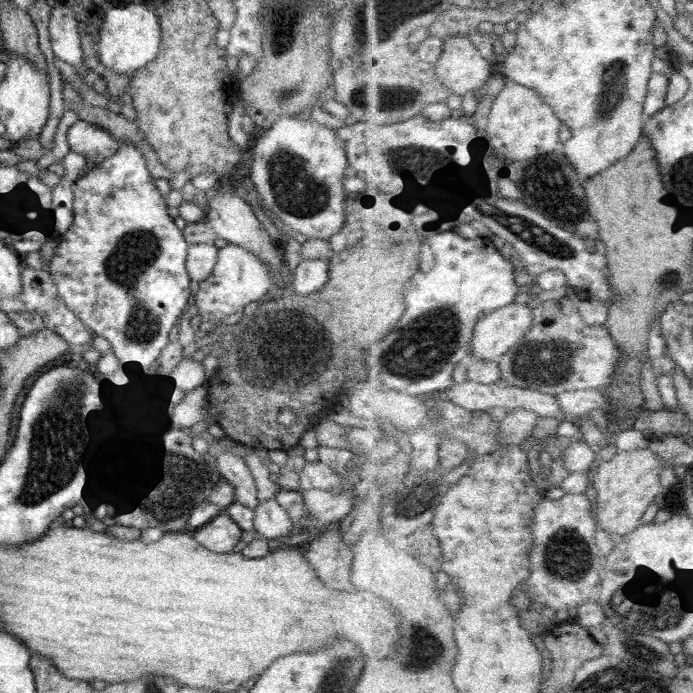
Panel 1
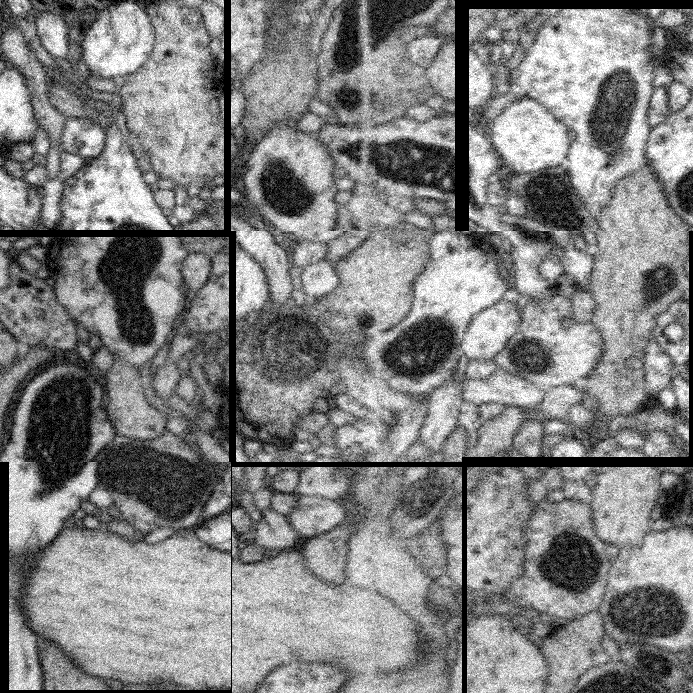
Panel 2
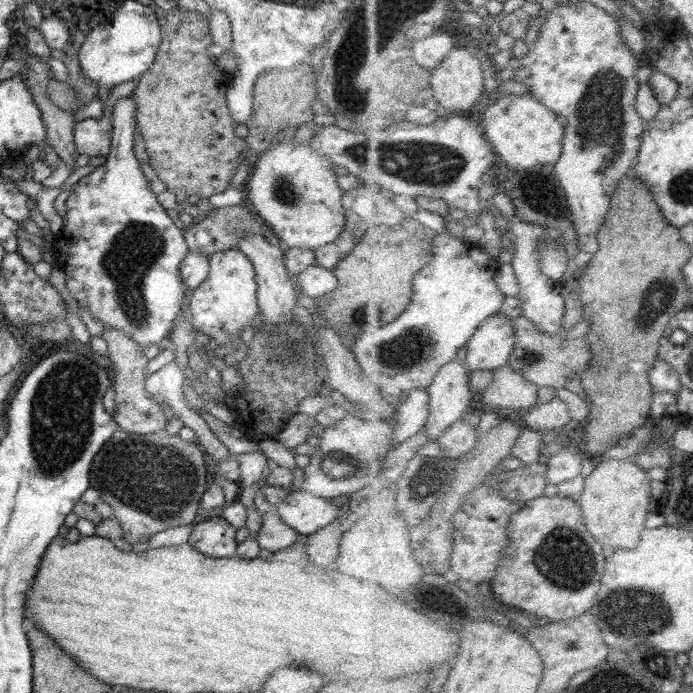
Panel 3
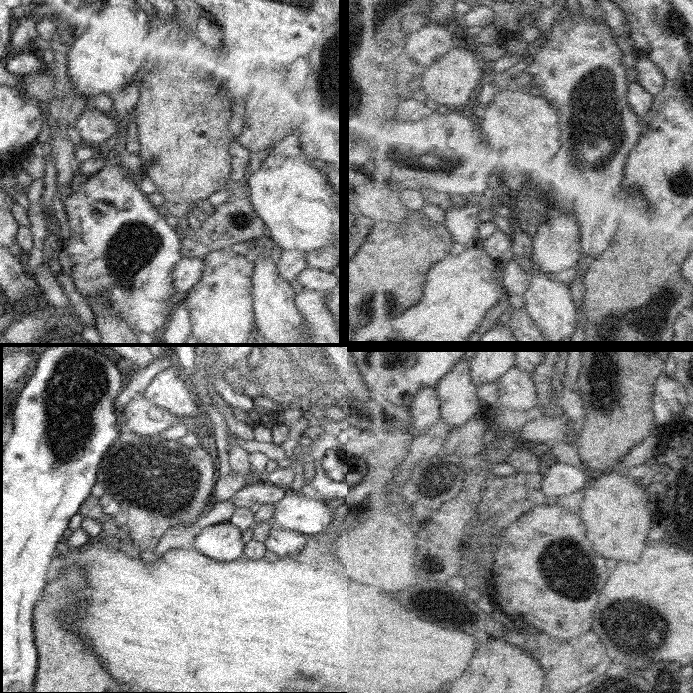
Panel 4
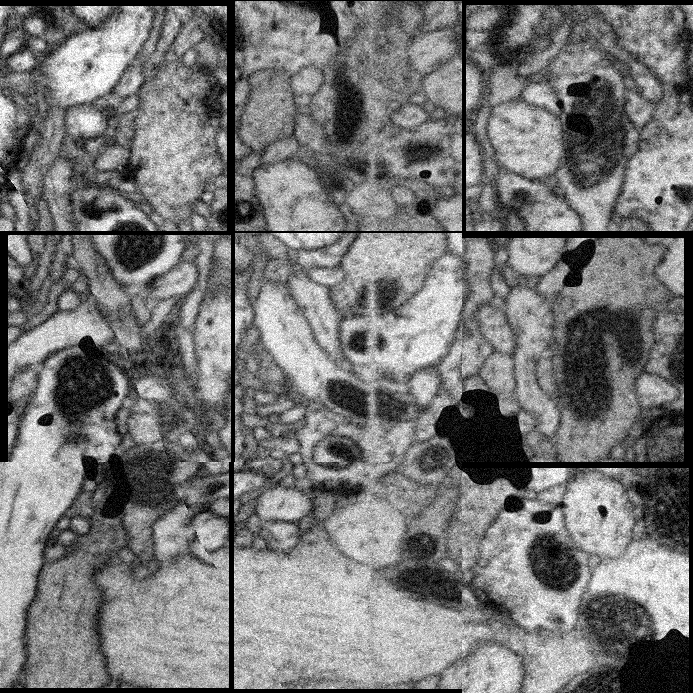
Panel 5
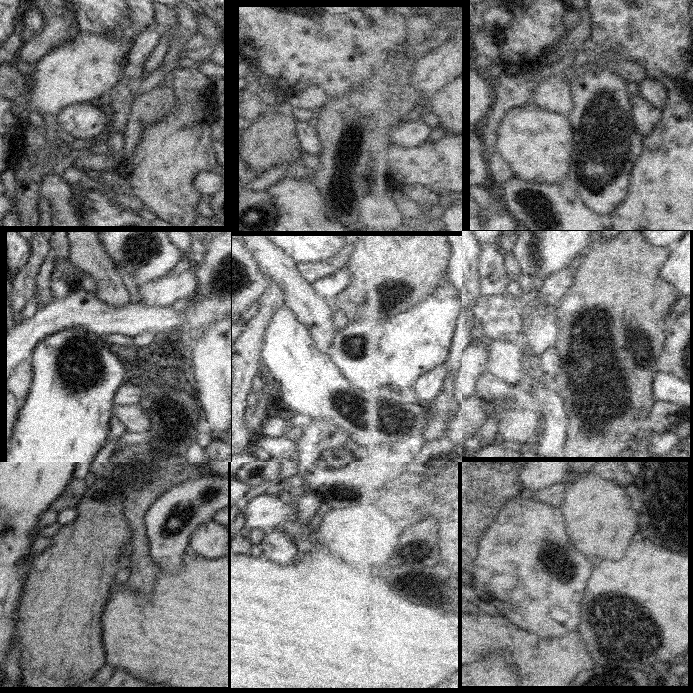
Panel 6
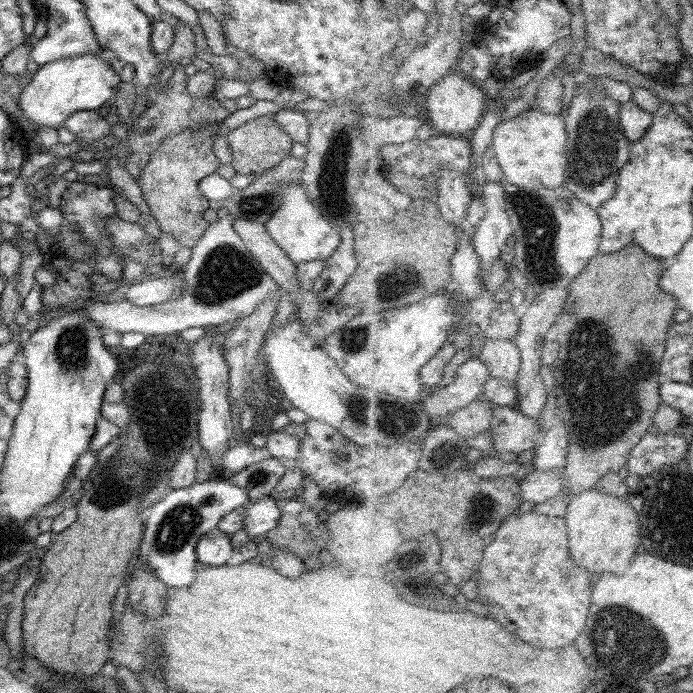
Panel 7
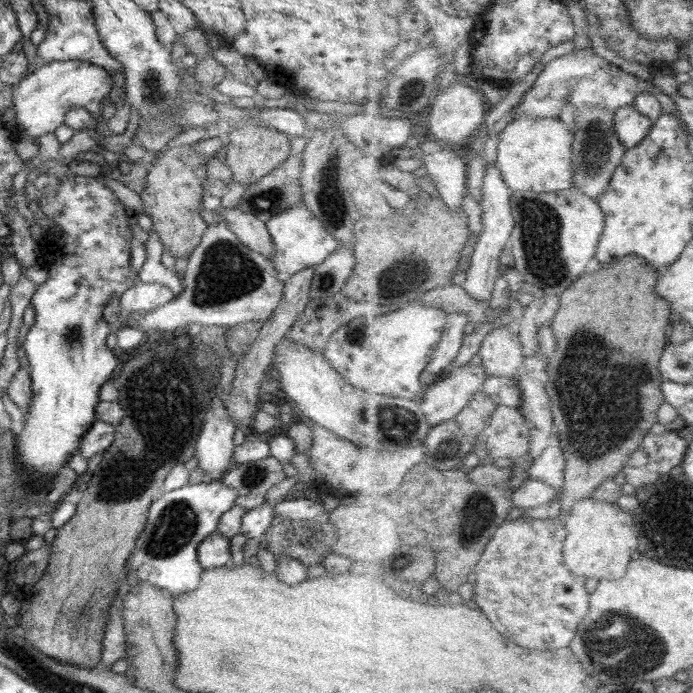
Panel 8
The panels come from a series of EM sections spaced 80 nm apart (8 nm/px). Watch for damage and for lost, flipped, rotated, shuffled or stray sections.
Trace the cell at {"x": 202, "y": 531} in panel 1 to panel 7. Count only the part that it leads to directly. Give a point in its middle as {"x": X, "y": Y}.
{"x": 214, "y": 549}

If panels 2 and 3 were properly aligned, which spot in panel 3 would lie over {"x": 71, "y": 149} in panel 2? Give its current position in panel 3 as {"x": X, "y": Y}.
{"x": 78, "y": 150}

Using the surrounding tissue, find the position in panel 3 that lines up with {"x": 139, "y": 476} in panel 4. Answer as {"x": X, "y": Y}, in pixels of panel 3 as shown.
{"x": 131, "y": 475}

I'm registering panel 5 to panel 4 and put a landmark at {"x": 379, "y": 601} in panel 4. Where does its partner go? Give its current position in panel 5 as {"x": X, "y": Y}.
{"x": 372, "y": 581}

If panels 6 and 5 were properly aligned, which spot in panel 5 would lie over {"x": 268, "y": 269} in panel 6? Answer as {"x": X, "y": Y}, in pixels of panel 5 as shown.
{"x": 268, "y": 260}

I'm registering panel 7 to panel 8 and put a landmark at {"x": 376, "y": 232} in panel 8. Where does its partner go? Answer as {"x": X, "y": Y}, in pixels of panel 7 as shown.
{"x": 376, "y": 232}

